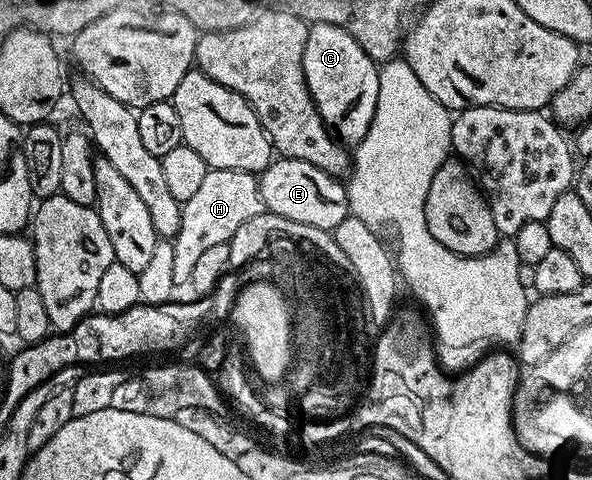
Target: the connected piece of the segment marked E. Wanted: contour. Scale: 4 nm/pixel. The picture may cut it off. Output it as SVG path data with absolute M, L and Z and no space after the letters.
M278 156L257 177L257 186L261 196L262 206L275 215L283 215L283 219L295 219L295 223L307 223L307 227L333 230L343 223L343 219L350 216L348 191L344 184L337 182L338 178L327 171L319 171L311 163L303 163L303 159L291 159Z

